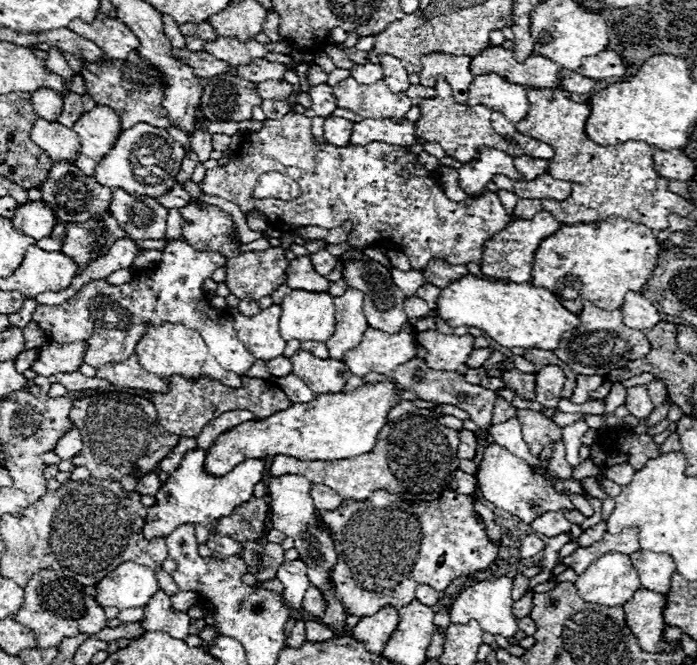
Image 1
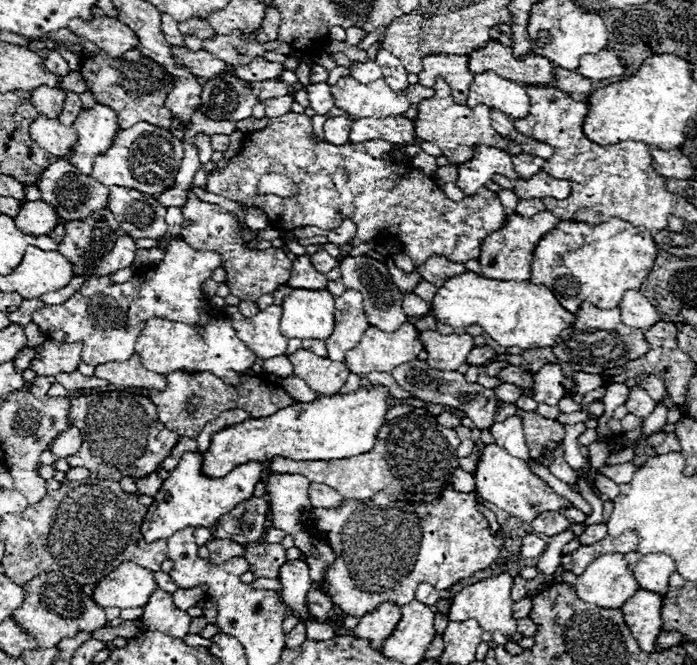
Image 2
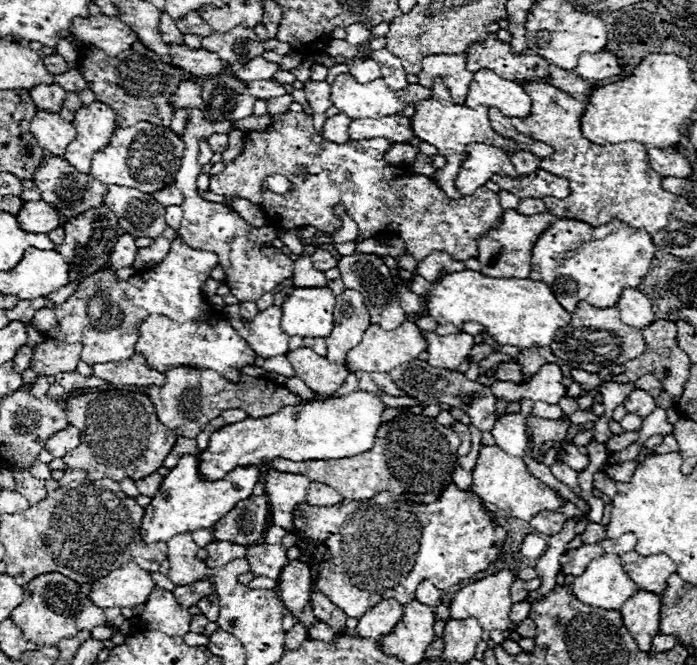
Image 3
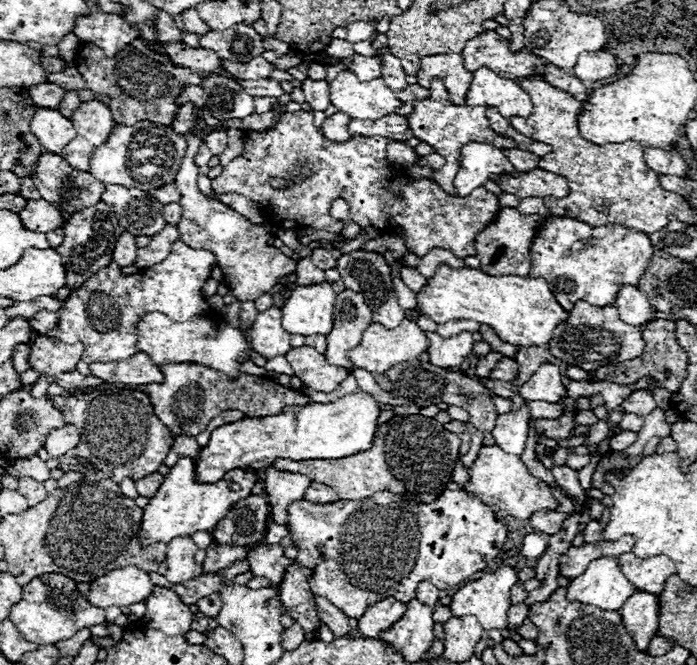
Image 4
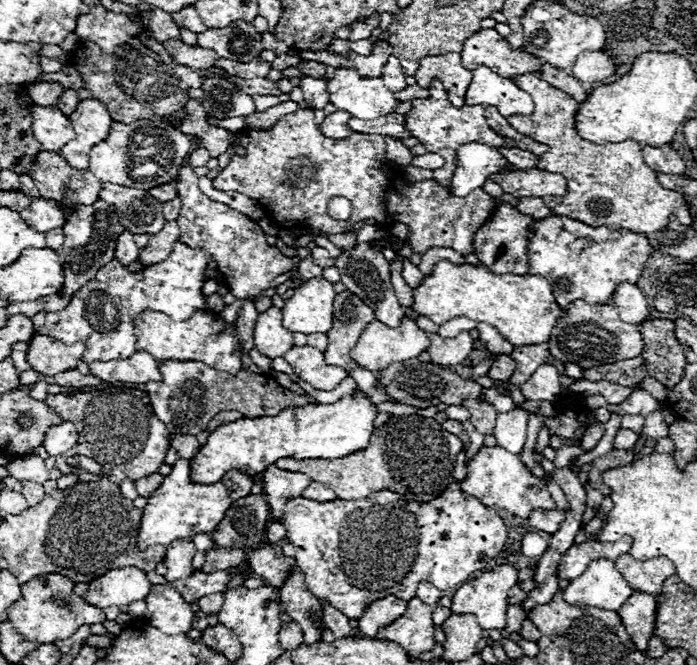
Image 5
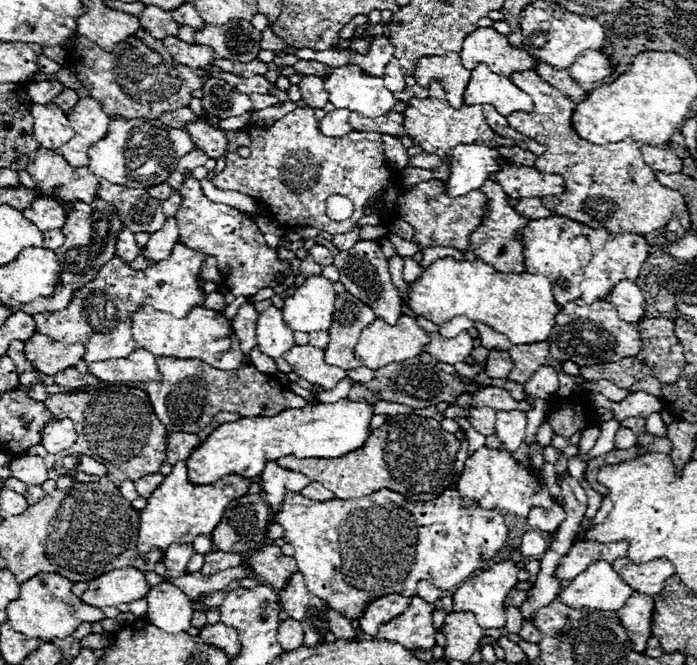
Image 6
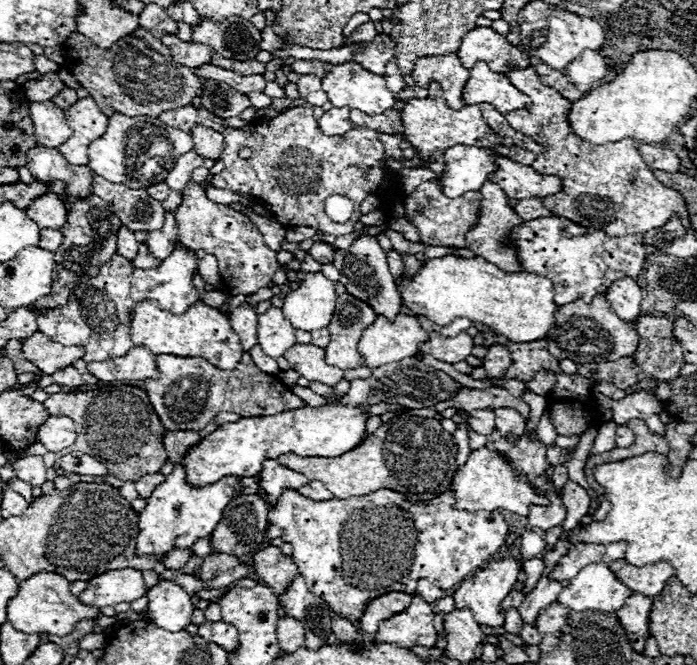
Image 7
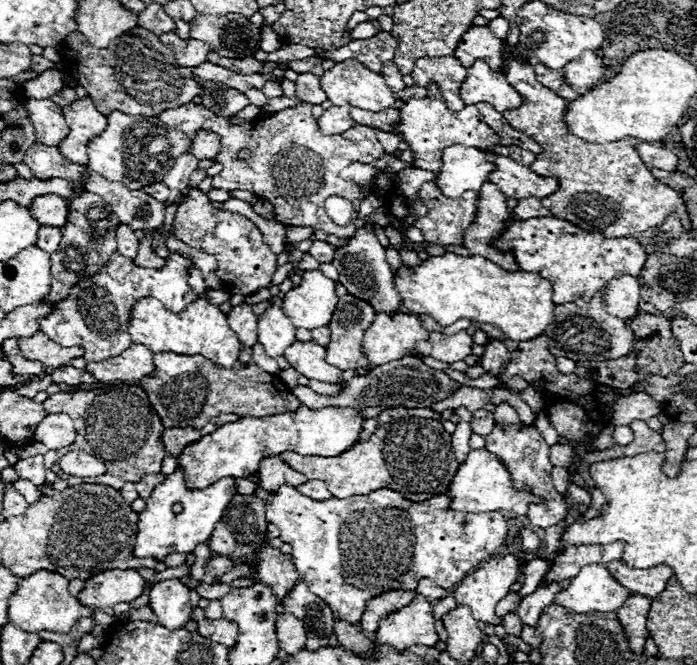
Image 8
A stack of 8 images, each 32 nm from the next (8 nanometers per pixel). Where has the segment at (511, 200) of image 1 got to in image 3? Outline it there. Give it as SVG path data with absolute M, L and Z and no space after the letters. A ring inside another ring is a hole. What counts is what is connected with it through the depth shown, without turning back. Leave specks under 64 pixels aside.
M500 190L498 196L500 196L500 204L502 204L504 210L514 210L514 208L518 206L518 202L520 202L520 200L518 200L512 192L508 192L508 190Z

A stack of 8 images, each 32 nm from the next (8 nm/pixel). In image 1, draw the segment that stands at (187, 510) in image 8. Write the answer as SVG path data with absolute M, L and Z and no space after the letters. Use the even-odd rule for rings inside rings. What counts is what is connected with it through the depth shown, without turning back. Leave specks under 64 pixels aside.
M198 448L194 452L186 452L178 472L174 472L174 476L170 476L168 482L158 490L156 504L150 506L150 512L142 528L146 540L164 538L178 524L186 524L186 522L214 524L218 518L228 516L234 508L238 508L240 504L252 498L252 490L262 480L264 466L266 466L264 460L244 460L226 476L212 476L204 470L204 460L206 460L206 452Z

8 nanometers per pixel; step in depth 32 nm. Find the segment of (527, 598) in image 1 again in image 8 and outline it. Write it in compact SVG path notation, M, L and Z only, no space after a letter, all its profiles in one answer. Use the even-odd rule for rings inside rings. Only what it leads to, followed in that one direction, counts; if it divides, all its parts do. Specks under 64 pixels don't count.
M508 612L508 614L504 616L502 626L506 628L506 634L520 636L520 632L522 632L522 620L518 618L518 614L516 614L516 612Z

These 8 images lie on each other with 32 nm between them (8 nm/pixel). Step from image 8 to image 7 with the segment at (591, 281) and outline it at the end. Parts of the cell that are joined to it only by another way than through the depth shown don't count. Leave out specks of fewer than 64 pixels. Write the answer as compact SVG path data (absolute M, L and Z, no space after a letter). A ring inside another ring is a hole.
M550 216L528 220L512 232L516 242L522 268L532 274L542 274L554 284L554 302L558 306L582 298L592 302L594 296L606 294L608 288L620 278L636 278L646 260L646 244L634 234L606 236L604 230L588 230L574 224L572 220Z

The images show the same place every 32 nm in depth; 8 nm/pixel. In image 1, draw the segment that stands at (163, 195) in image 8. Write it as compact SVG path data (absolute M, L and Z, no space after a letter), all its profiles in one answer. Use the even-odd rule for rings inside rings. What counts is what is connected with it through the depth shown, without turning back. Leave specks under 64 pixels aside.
M174 186L166 196L162 196L162 200L160 200L160 204L164 206L164 208L182 208L182 206L186 206L190 202L190 196L188 196L188 192L186 190L182 190L180 186Z

